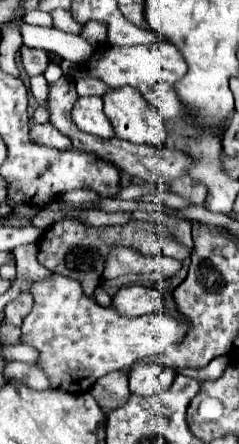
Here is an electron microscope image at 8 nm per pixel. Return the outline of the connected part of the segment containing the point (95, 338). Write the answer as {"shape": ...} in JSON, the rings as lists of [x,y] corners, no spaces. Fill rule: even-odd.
{"shape":[[[54,274],[52,278],[38,282],[32,290],[32,296],[34,296],[34,308],[22,322],[22,342],[34,346],[40,352],[40,358],[36,364],[48,374],[52,388],[58,388],[58,390],[64,390],[70,394],[88,392],[98,378],[102,378],[114,370],[122,370],[140,358],[152,356],[152,363],[154,363],[154,358],[158,354],[164,354],[168,346],[178,344],[188,332],[188,322],[180,316],[144,314],[144,316],[128,318],[128,316],[122,316],[120,312],[116,312],[116,308],[112,308],[112,306],[102,308],[92,298],[82,294],[80,284],[76,280],[64,278],[60,274]]]}

